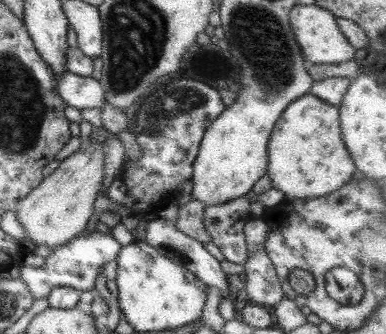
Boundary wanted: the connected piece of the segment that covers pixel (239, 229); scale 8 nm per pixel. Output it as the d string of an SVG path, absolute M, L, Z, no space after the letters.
M247 194L226 203L204 207L202 226L210 234L210 242L220 250L222 256L224 256L224 260L228 260L232 264L242 265L247 259L247 248L243 230L244 223L249 219L249 202L254 201L254 199L254 195Z

